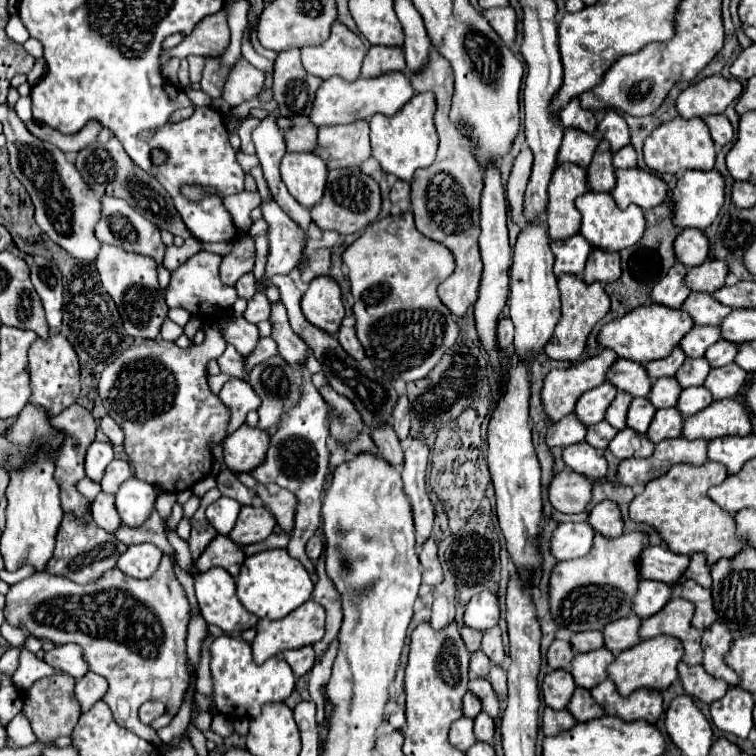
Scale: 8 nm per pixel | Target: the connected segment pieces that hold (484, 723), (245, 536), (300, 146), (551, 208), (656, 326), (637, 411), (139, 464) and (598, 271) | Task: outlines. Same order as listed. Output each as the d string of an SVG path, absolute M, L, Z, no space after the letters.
M482 711L474 719L474 733L476 733L476 739L478 741L492 741L492 735L494 735L494 719L490 719L490 715Z
M242 507L230 539L236 545L250 545L264 541L276 527L274 515L266 507Z
M314 125L292 127L286 131L286 149L288 151L314 151L318 145L318 129Z
M572 163L556 165L556 171L552 175L550 187L548 187L548 209L546 209L546 223L548 223L548 235L552 241L562 241L566 237L572 237L580 231L580 213L574 207L574 199L584 195L588 191L588 177L586 169Z
M648 303L648 305L640 305L636 309L632 309L630 313L626 313L620 319L610 321L608 325L602 327L598 341L616 351L618 357L622 359L630 359L630 361L638 361L638 363L650 363L662 357L668 357L672 353L672 349L680 343L680 339L694 327L694 321L690 319L690 315L682 309L672 309L660 303Z
M634 397L628 409L628 427L636 429L638 433L646 433L648 425L652 423L656 409L654 405L650 405L650 401L646 397Z
M208 323L206 339L202 345L182 349L170 341L142 339L130 345L120 357L114 359L114 363L110 363L102 371L98 381L98 395L102 399L102 405L108 409L108 415L122 427L126 435L124 451L128 455L128 461L134 465L138 479L150 485L158 485L168 493L180 493L190 489L194 483L210 473L210 443L222 441L226 437L228 409L216 395L210 393L206 365L210 359L222 355L224 349L226 341L222 339L216 323Z
M594 249L588 257L588 263L586 263L584 281L586 283L600 281L602 285L608 285L618 279L620 279L620 255L618 253L604 253L602 249Z

